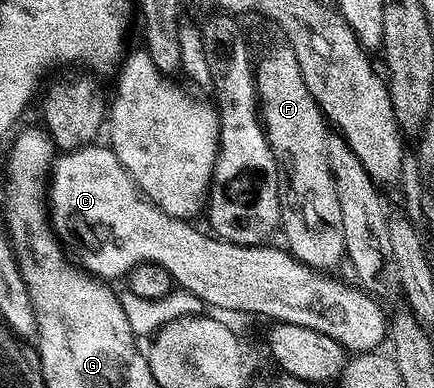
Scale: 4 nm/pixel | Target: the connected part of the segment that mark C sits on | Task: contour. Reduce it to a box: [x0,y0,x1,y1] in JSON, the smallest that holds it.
[49,143,388,354]

